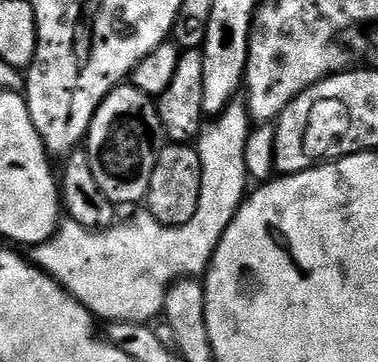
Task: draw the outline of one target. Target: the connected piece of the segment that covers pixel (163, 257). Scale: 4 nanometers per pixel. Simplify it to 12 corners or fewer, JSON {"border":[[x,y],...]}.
{"border":[[246,102],[197,136],[200,203],[64,218],[33,262],[96,320],[145,323],[203,277],[248,194]]}

